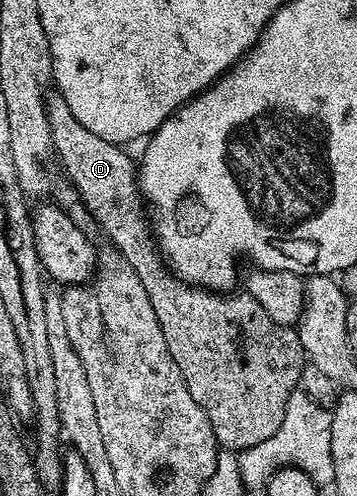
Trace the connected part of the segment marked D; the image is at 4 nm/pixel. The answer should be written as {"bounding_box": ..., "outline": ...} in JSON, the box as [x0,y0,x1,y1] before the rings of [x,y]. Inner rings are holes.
{"bounding_box":[45,93,307,452],"outline":[[[46,93],[45,107],[53,141],[52,153],[55,158],[57,154],[66,176],[70,178],[66,179],[76,190],[80,201],[83,204],[85,202],[98,226],[113,241],[110,242],[112,247],[121,253],[127,264],[131,264],[131,268],[135,268],[139,280],[143,280],[147,300],[151,300],[151,308],[155,308],[155,320],[159,320],[159,328],[163,328],[167,352],[171,352],[187,384],[187,392],[191,392],[191,396],[195,396],[195,404],[203,408],[217,438],[218,447],[221,450],[240,452],[255,448],[255,444],[263,444],[263,440],[275,436],[275,432],[279,432],[279,424],[283,424],[289,395],[298,389],[307,370],[305,349],[296,329],[275,324],[275,320],[271,320],[271,316],[267,316],[267,311],[259,305],[259,300],[255,300],[247,292],[237,294],[238,292],[207,290],[204,286],[192,286],[178,278],[166,266],[160,250],[157,249],[157,239],[147,217],[147,203],[141,197],[137,184],[138,167],[134,159],[133,162],[129,159],[129,154],[125,151],[128,149],[111,140],[103,140],[103,136],[95,136],[95,132],[83,128],[83,124],[75,120],[71,108],[67,108],[67,100],[63,100],[61,94]]]}

